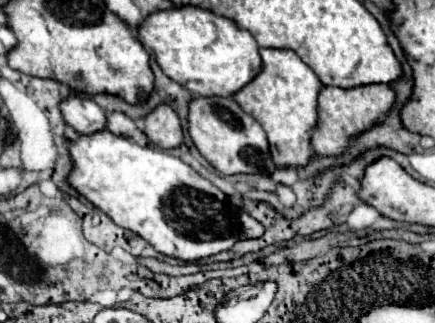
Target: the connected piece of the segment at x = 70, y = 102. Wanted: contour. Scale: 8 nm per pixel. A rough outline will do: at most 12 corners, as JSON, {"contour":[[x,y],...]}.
{"contour":[[68,96],[60,110],[78,134],[106,130],[106,112],[88,96]]}

